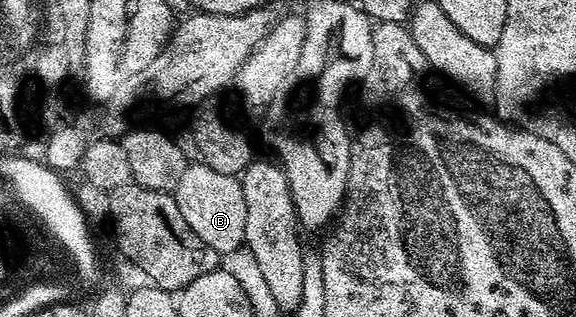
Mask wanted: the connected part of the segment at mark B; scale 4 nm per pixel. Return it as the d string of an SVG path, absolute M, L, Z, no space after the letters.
M201 161L187 164L174 190L176 206L187 225L220 254L241 248L245 235L246 201L239 178L219 174Z

